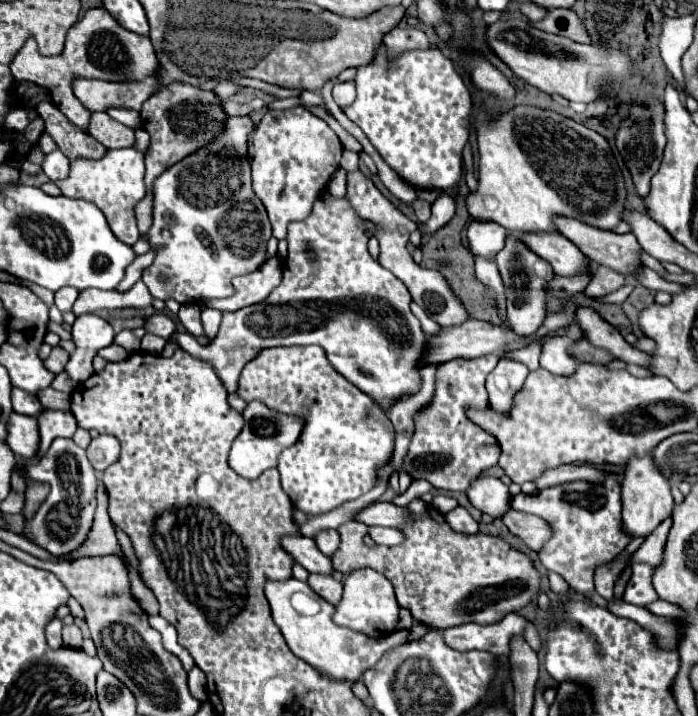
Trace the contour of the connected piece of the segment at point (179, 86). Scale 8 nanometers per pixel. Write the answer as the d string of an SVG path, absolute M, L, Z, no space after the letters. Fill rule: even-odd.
M180 81L158 87L158 91L148 101L144 101L140 115L142 115L142 125L150 135L150 147L144 153L146 197L136 205L136 219L138 219L140 233L146 233L148 227L152 225L152 183L156 181L156 175L162 175L168 167L192 155L192 151L206 147L214 137L218 137L224 131L224 121L230 115L224 111L222 103L224 101L214 91L194 87L190 83L180 83ZM178 111L184 111L184 129L180 128Z

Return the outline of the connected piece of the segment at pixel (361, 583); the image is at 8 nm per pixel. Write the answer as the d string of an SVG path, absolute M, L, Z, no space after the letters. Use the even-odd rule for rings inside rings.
M358 569L358 571L350 573L348 579L344 581L344 595L336 607L332 621L336 625L348 627L356 633L364 633L368 637L380 639L380 637L384 637L396 629L398 619L400 619L398 613L400 613L400 605L394 597L392 583L384 575L380 575L372 569Z

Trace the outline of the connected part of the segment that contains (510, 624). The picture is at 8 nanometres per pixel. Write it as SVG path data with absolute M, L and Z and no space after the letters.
M508 613L500 623L494 623L494 625L466 623L460 627L446 629L442 635L444 635L446 643L456 651L480 649L480 651L490 651L494 655L504 657L510 653L512 639L522 637L524 627L528 623L530 621L524 615Z

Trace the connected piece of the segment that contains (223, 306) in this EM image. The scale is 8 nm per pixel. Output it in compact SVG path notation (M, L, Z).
M274 255L266 263L262 263L256 271L236 277L234 279L236 293L232 297L208 301L206 305L220 311L236 311L248 305L262 303L272 293L272 289L276 289L282 283L282 267L284 267L282 257Z

